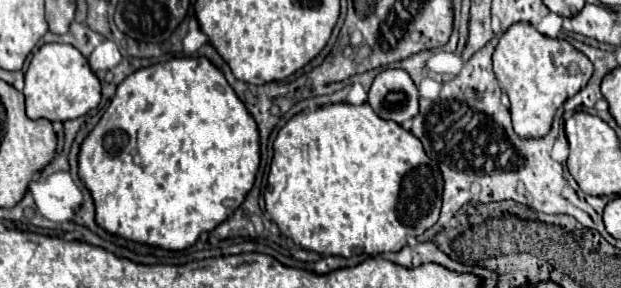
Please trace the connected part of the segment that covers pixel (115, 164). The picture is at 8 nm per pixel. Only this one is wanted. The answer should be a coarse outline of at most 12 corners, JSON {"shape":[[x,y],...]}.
{"shape":[[204,56],[132,72],[78,152],[96,224],[184,250],[250,192]]}

